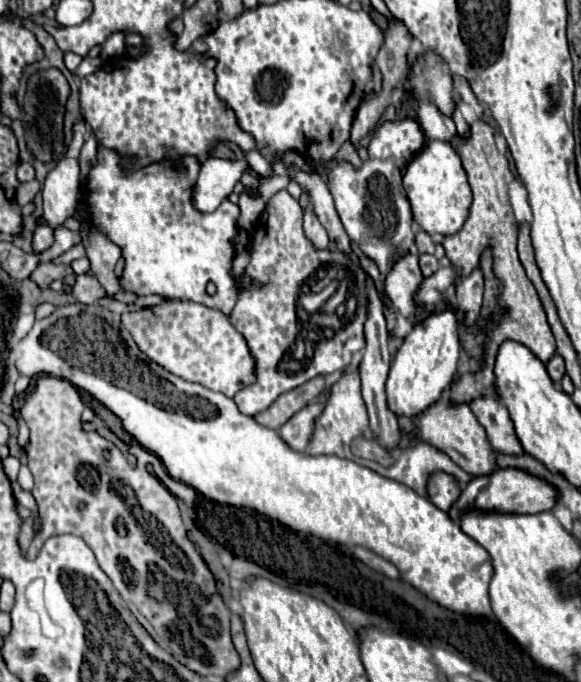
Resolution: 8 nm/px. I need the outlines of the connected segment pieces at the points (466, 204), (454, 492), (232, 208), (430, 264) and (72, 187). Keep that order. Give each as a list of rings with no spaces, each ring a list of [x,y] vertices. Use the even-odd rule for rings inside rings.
[[[426,140],[426,146],[416,152],[414,158],[406,164],[402,182],[412,206],[414,222],[422,230],[426,230],[428,234],[454,234],[462,228],[472,202],[472,192],[452,144]]]
[[[442,472],[430,476],[428,494],[430,494],[430,502],[436,504],[444,512],[448,512],[460,498],[460,490],[458,490],[454,478],[448,474],[442,474]]]
[[[98,144],[96,164],[90,168],[86,176],[86,186],[82,188],[86,192],[84,198],[84,218],[88,218],[88,226],[92,230],[98,230],[104,234],[110,242],[114,242],[124,258],[124,270],[122,276],[118,276],[118,284],[124,292],[132,292],[136,296],[150,296],[158,294],[168,300],[190,300],[204,304],[208,308],[220,310],[222,314],[230,316],[242,288],[242,276],[232,274],[232,262],[236,256],[234,240],[240,232],[238,216],[240,208],[238,204],[230,202],[228,198],[216,208],[214,212],[206,214],[196,210],[192,192],[194,184],[200,172],[200,162],[196,156],[180,156],[172,158],[166,156],[160,162],[152,162],[148,166],[142,166],[138,170],[130,170],[128,164],[136,162],[136,156],[120,154],[112,148],[104,148]],[[206,284],[216,284],[216,296],[206,294]]]
[[[420,254],[420,270],[422,270],[424,278],[430,276],[432,272],[436,272],[436,268],[438,268],[436,256],[432,256],[432,254]]]
[[[78,120],[72,126],[72,140],[66,154],[48,172],[42,194],[44,194],[44,218],[54,228],[64,224],[76,212],[80,192],[80,150],[84,146],[86,122]]]

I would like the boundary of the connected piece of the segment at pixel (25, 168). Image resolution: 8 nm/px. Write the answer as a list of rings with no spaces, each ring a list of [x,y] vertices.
[[[21,162],[17,168],[16,175],[20,182],[26,182],[34,179],[35,170],[32,163]]]

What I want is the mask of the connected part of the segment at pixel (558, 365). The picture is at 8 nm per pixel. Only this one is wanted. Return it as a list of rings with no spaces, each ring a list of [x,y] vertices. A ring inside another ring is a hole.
[[[560,354],[552,356],[552,360],[548,360],[548,364],[546,364],[546,372],[550,374],[550,378],[552,378],[556,384],[560,382],[560,378],[564,376],[564,360],[562,360]]]

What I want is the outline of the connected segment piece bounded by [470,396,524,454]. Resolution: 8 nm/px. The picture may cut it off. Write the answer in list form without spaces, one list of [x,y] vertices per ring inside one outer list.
[[[480,396],[470,402],[472,414],[480,420],[480,426],[486,430],[488,442],[496,452],[504,454],[522,454],[522,446],[514,434],[506,406],[500,404],[496,396]]]

